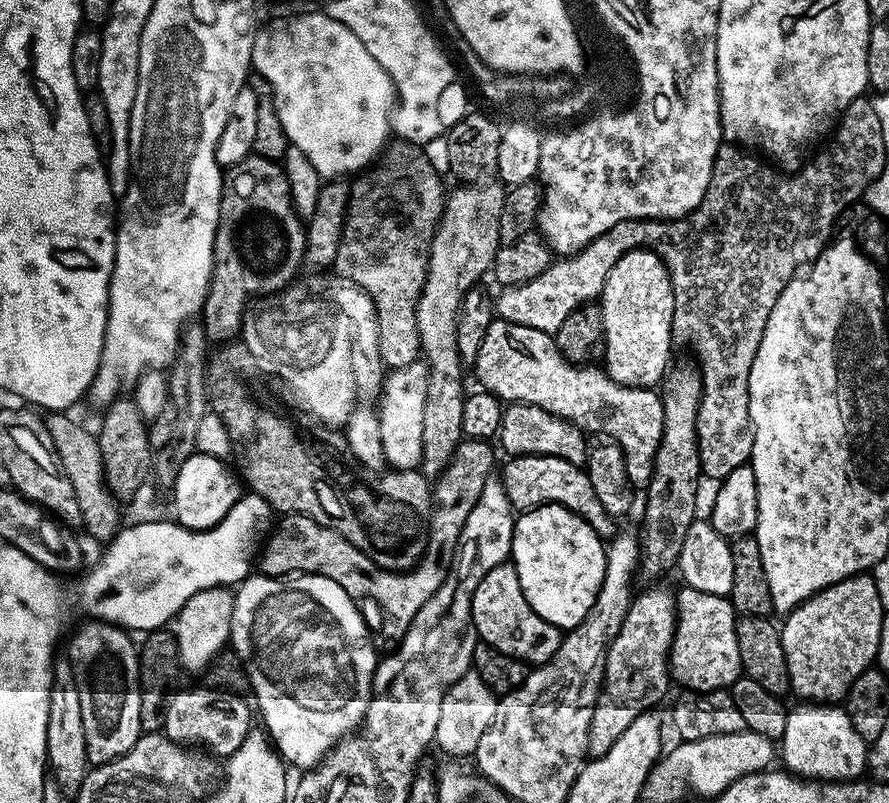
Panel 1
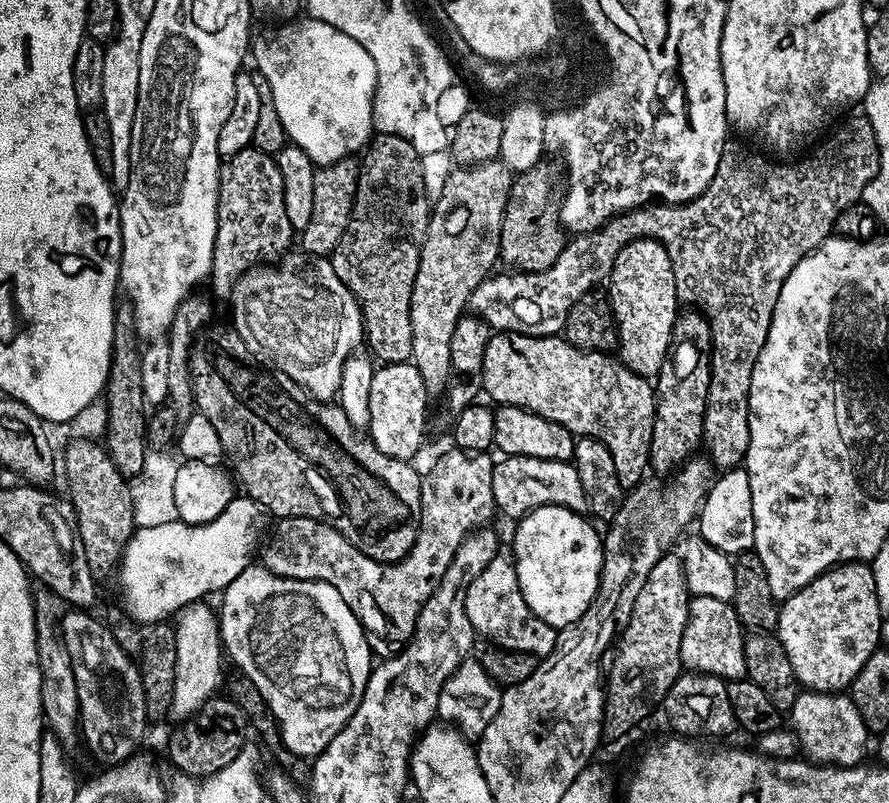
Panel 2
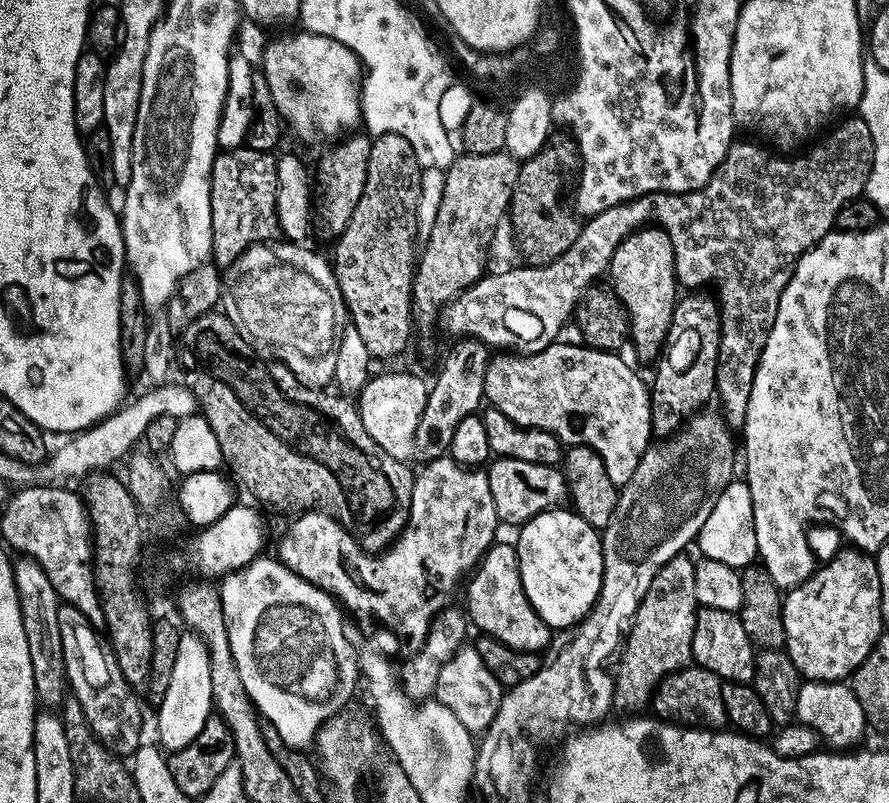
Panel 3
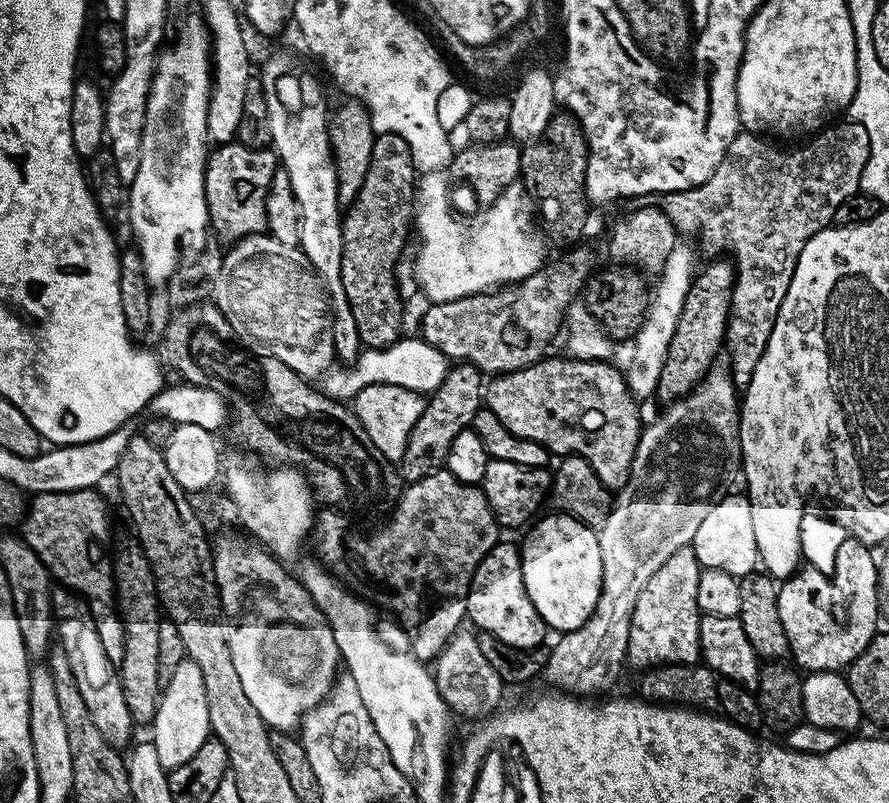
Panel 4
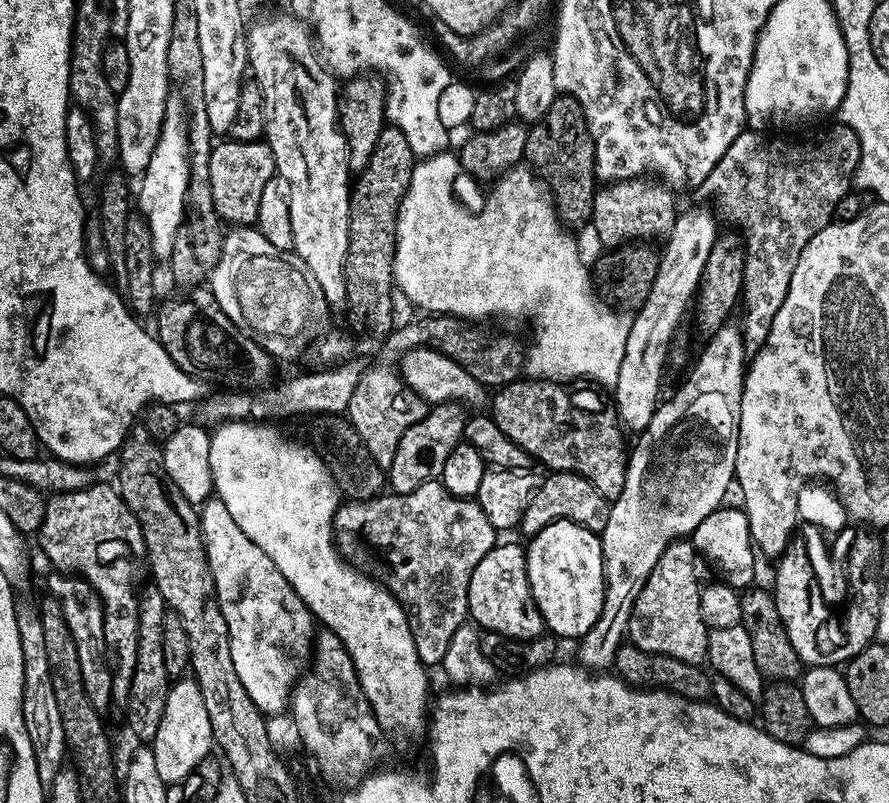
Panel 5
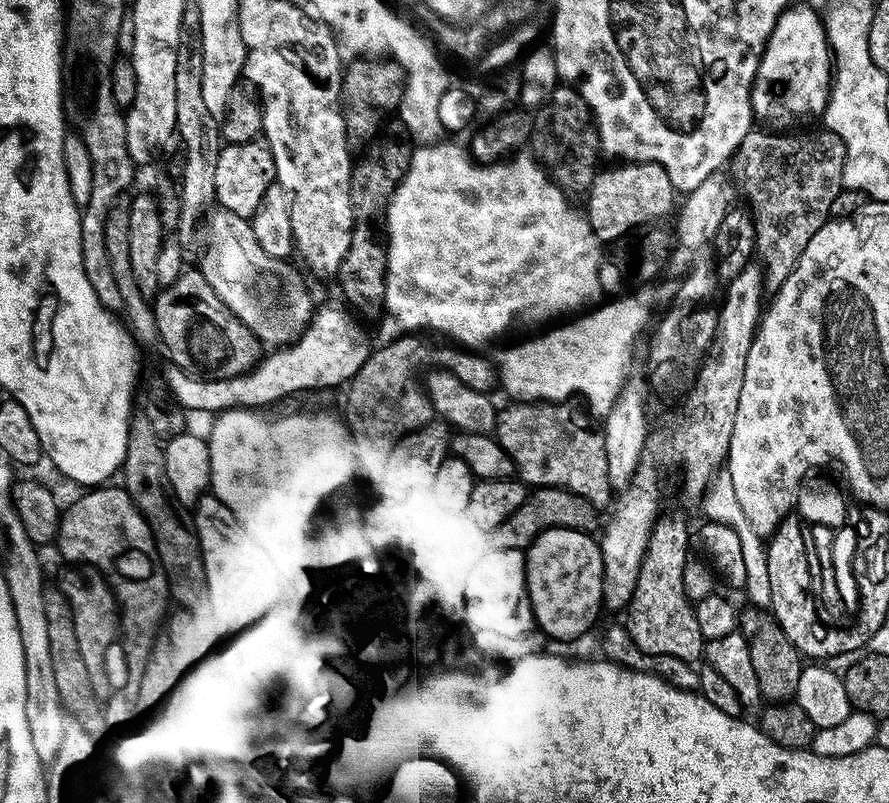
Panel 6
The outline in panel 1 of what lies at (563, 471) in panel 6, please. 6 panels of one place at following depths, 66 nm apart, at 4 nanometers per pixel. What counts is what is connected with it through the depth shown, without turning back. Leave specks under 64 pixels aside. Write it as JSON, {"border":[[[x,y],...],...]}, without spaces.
{"border":[[[494,318],[490,322],[486,330],[486,338],[482,338],[474,371],[480,379],[479,387],[494,396],[499,396],[501,401],[542,406],[542,410],[563,420],[569,420],[585,434],[601,432],[614,438],[614,442],[618,442],[618,446],[624,452],[628,483],[636,490],[647,489],[652,477],[658,442],[662,438],[662,402],[659,391],[619,384],[600,366],[572,364],[569,360],[565,360],[558,350],[553,333],[499,318]]]}

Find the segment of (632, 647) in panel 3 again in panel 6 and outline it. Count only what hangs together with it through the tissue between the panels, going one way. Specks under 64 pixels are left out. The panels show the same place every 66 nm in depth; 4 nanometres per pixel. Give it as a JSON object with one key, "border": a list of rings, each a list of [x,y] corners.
{"border":[[[661,515],[652,527],[652,537],[640,567],[640,577],[626,609],[626,627],[633,642],[650,654],[682,656],[696,662],[705,655],[706,641],[698,628],[693,601],[688,599],[683,574],[688,552],[688,528],[676,516]]]}

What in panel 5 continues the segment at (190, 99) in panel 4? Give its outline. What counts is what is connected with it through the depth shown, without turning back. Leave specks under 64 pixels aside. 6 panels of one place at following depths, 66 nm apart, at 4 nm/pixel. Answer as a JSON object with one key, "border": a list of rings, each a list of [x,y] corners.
{"border":[[[169,95],[164,111],[164,121],[162,130],[158,138],[158,146],[154,146],[154,154],[150,158],[150,166],[146,166],[143,176],[139,177],[140,184],[140,207],[138,212],[148,223],[150,237],[153,238],[153,254],[160,262],[167,261],[172,253],[177,251],[180,228],[186,219],[186,209],[188,207],[188,175],[190,166],[188,165],[188,122],[186,119],[186,109],[183,99],[179,95]]]}

